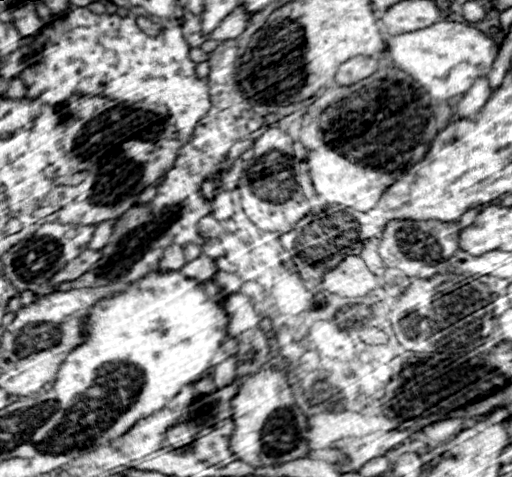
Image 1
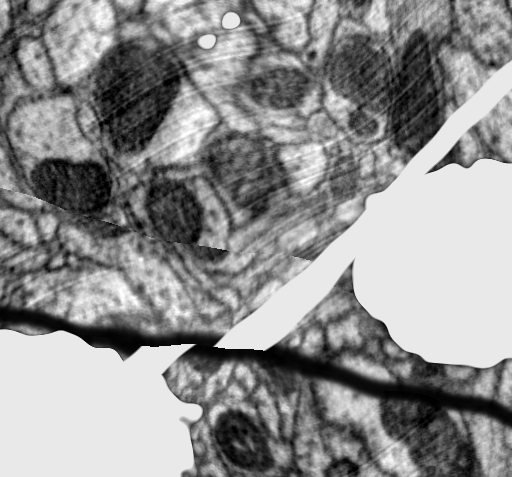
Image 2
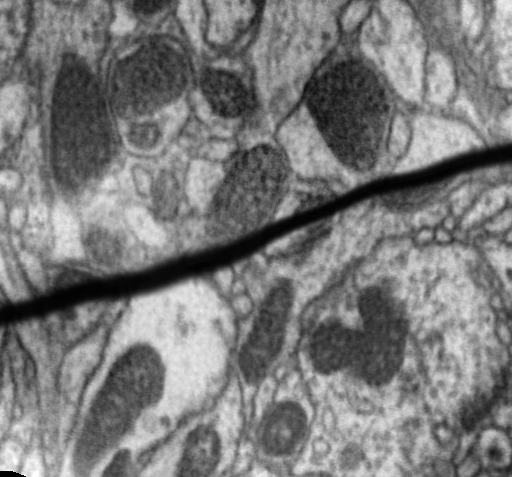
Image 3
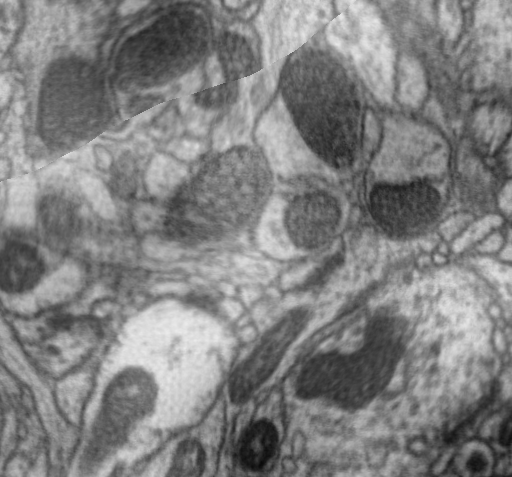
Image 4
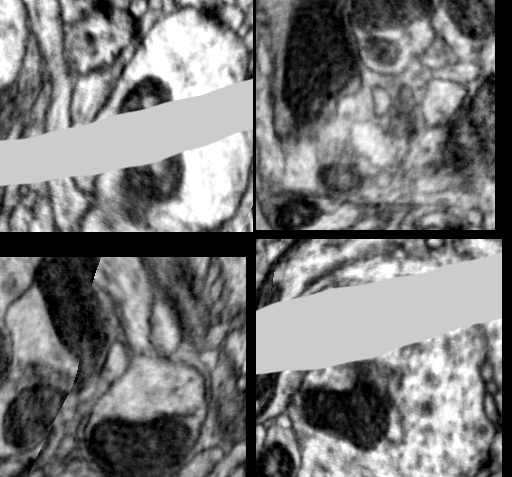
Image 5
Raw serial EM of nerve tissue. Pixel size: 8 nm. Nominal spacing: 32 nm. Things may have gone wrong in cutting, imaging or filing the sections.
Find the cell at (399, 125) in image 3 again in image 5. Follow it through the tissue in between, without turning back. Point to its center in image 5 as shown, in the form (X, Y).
(116, 360)

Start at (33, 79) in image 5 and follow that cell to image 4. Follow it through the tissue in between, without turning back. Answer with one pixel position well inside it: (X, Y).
(3, 377)

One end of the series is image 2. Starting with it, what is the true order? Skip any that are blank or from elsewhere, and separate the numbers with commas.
2, 1, 3, 4, 5

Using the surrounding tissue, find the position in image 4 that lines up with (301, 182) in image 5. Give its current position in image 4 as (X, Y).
(22, 215)

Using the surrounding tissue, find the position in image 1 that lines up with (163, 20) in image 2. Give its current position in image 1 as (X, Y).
(450, 144)

